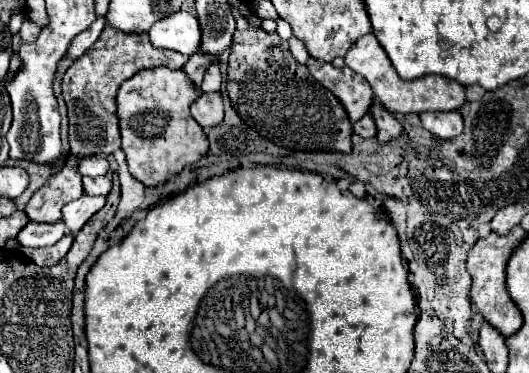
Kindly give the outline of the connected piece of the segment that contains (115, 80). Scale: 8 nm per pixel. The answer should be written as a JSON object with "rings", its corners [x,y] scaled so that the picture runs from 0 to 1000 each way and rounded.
{"rings":[[[200,70],[189,102],[181,107],[181,118],[166,139],[159,139],[147,161],[140,161],[140,172],[125,188],[117,209],[117,257],[125,268],[129,316],[132,316],[132,424],[189,418],[189,413],[204,418],[227,397],[227,349],[223,349],[223,322],[219,322],[219,247],[223,247],[223,231],[238,209],[253,204],[257,188],[272,188],[272,182],[287,182],[302,172],[318,182],[344,182],[352,166],[355,166],[355,150],[340,139],[291,129],[276,91],[238,91],[238,86],[227,86],[223,75]]]}

